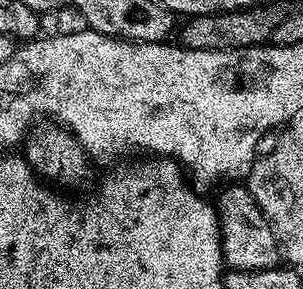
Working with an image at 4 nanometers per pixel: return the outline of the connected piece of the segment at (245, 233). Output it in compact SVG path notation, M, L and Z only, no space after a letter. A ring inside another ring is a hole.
M231 183L218 190L219 201L214 202L219 216L219 235L223 241L223 259L228 270L261 271L280 264L279 244L267 222L267 216L257 207L251 190L243 183Z

